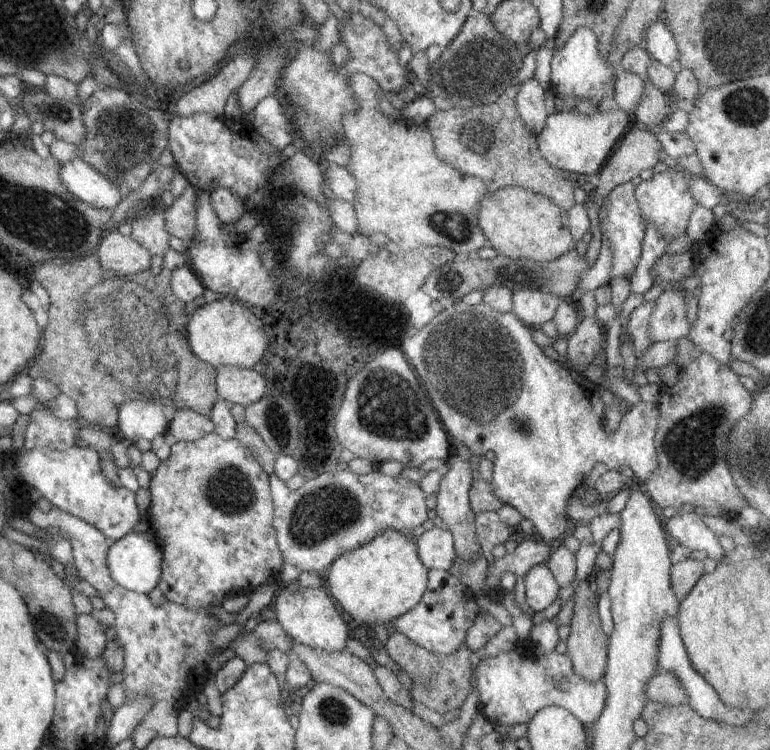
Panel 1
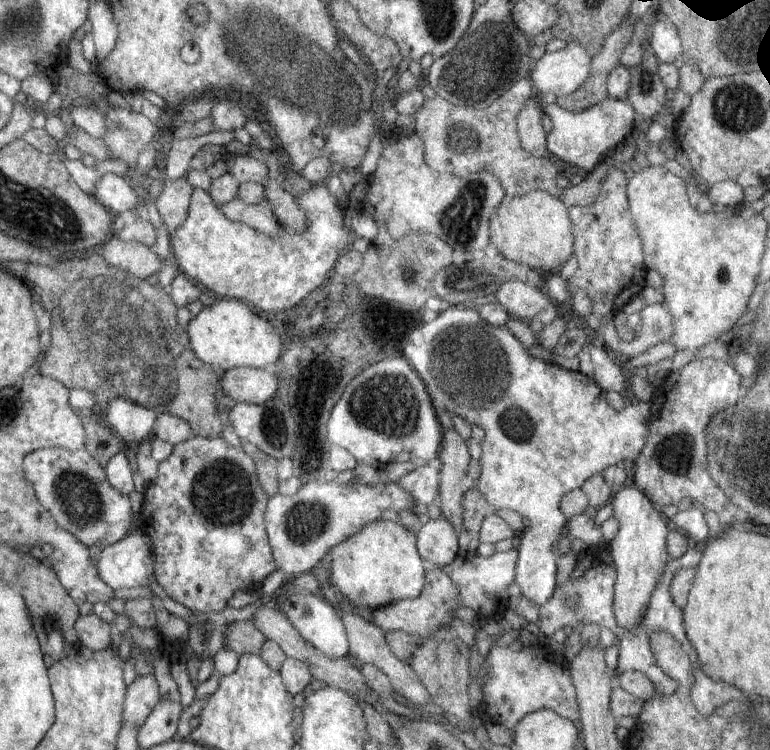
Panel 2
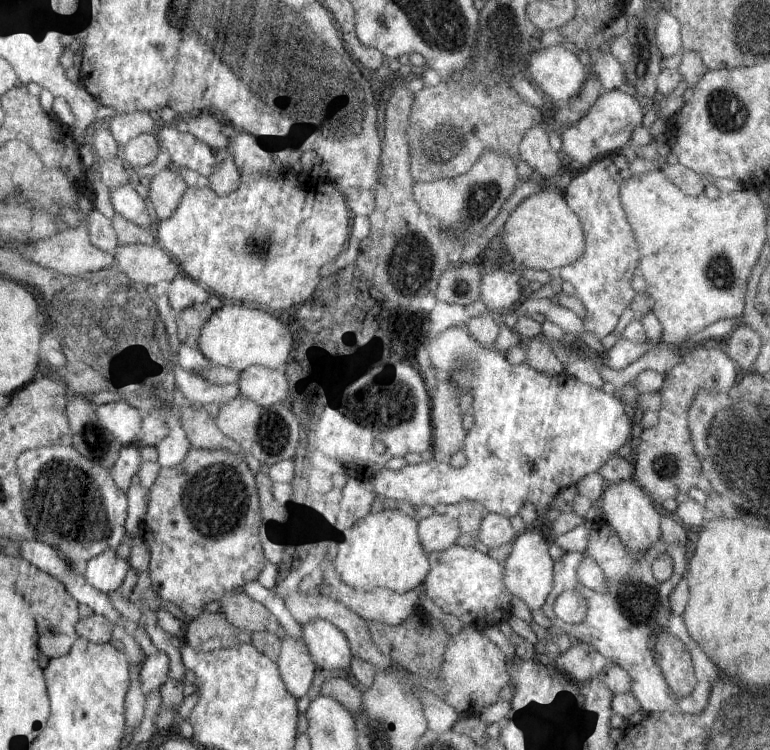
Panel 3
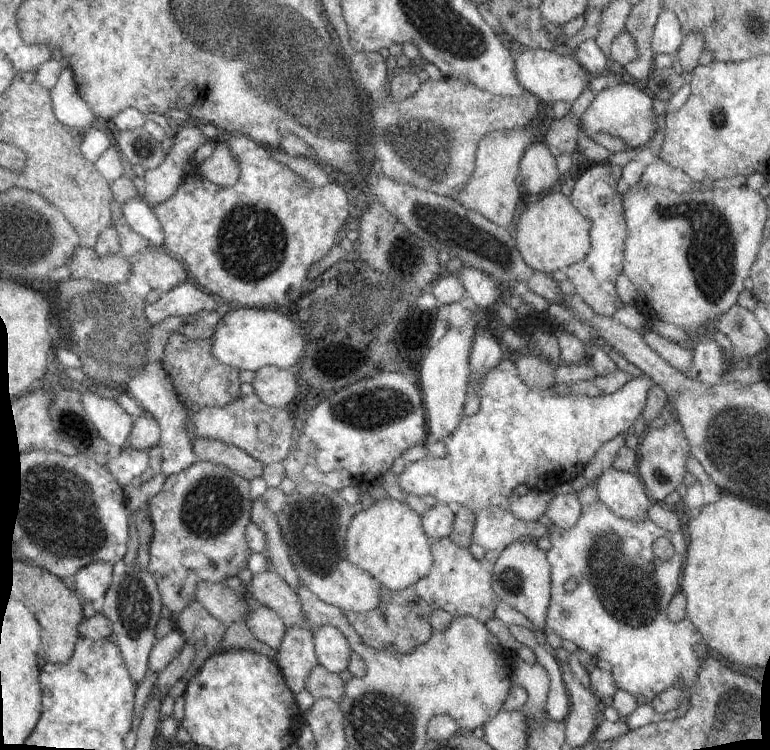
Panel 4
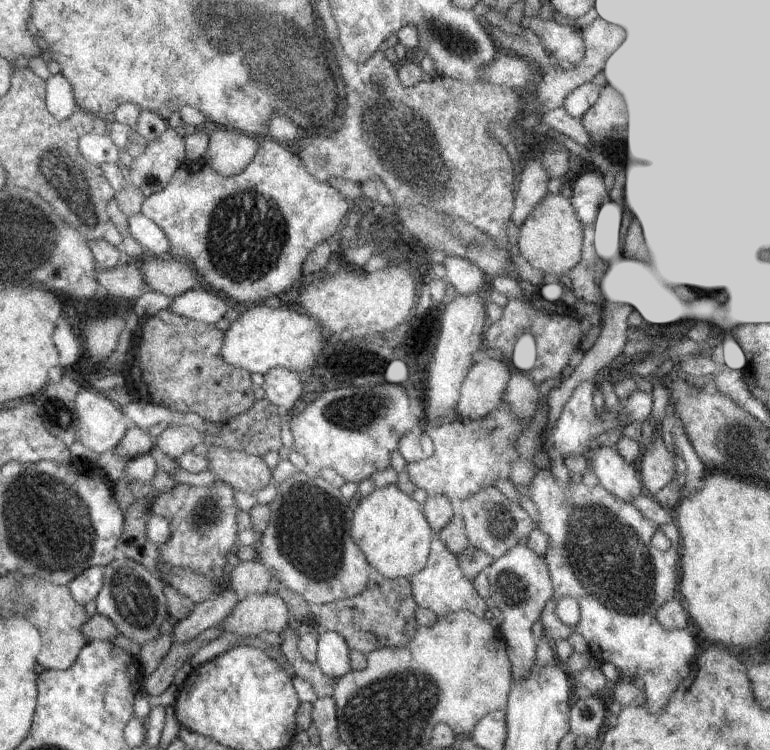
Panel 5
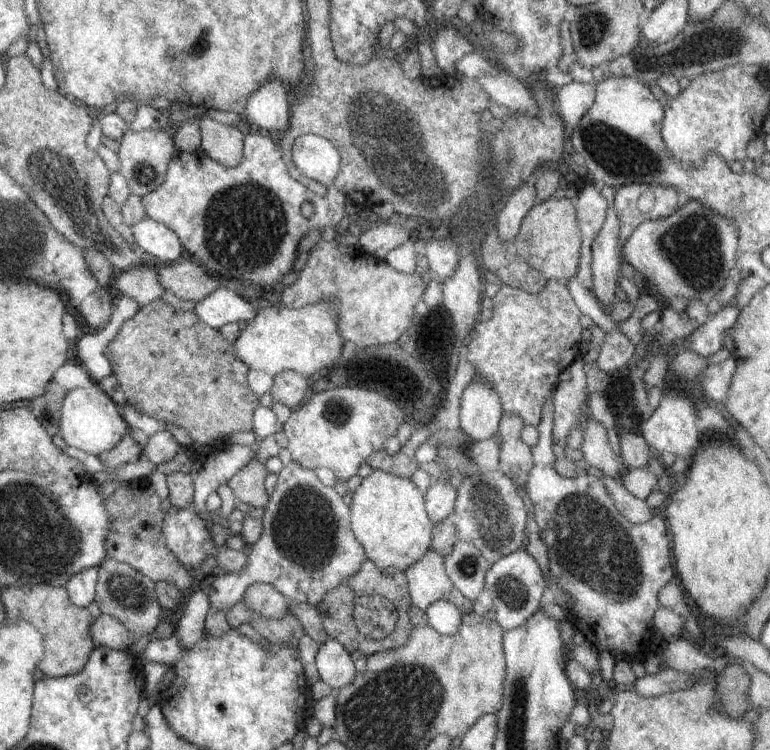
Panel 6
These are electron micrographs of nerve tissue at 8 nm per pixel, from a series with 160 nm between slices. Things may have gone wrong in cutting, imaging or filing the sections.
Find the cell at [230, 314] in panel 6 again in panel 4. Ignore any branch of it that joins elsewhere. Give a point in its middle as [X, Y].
[187, 299]

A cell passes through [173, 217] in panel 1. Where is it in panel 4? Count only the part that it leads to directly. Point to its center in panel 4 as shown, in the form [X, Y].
[162, 182]

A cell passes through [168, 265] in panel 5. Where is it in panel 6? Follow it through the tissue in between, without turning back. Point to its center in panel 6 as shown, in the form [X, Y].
[187, 280]

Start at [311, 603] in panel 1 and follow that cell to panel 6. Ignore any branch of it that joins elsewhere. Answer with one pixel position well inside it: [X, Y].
[336, 669]

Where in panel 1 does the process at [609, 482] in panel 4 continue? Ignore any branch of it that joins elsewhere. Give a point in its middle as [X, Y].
[641, 593]

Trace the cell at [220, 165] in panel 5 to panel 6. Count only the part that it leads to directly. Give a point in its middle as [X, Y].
[224, 143]

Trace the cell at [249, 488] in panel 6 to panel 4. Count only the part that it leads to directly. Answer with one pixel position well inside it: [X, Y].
[237, 461]

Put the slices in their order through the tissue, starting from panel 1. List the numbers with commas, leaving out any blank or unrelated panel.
1, 2, 3, 4, 5, 6

